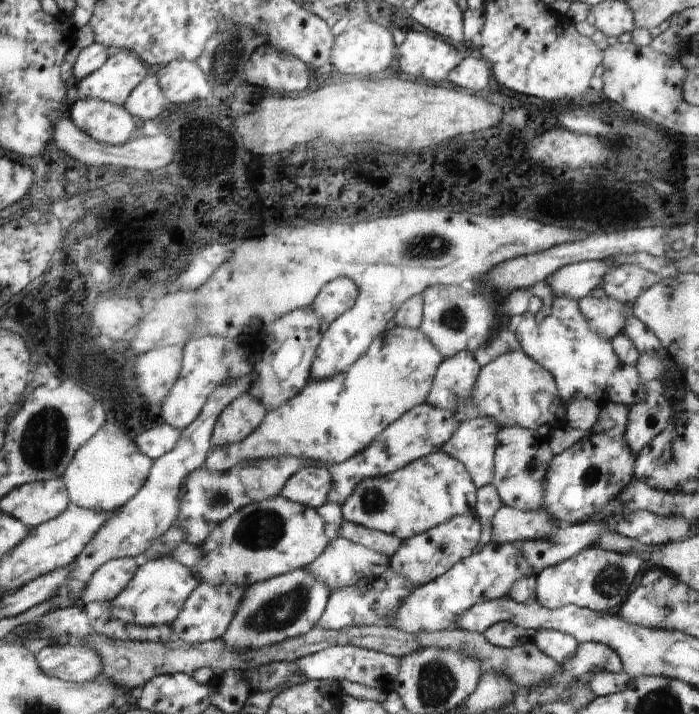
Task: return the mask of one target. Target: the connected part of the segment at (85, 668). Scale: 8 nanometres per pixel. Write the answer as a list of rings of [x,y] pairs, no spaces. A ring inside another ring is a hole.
[[[52,643],[37,655],[42,670],[49,676],[85,684],[102,677],[102,654],[86,644]]]

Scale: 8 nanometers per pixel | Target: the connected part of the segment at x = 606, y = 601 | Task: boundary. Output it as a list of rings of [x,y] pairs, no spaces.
[[[597,547],[586,548],[561,564],[544,568],[536,578],[536,598],[544,608],[552,610],[574,605],[606,613],[606,610],[618,608],[626,602],[626,594],[630,592],[642,564],[644,562],[638,554],[606,551]]]

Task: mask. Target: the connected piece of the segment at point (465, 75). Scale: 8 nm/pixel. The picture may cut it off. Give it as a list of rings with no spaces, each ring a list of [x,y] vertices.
[[[466,56],[450,74],[448,74],[448,82],[452,82],[458,88],[466,88],[466,90],[484,90],[488,84],[493,82],[493,73],[490,64],[480,58],[472,58]]]

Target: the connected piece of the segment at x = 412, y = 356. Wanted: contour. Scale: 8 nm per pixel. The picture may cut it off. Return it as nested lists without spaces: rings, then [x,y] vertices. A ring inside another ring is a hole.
[[[395,327],[386,330],[373,341],[373,344],[370,344],[369,351],[348,372],[336,374],[334,378],[326,380],[310,380],[295,398],[276,410],[270,410],[261,427],[245,440],[226,446],[212,446],[202,468],[220,474],[228,472],[242,462],[288,455],[316,460],[326,468],[345,462],[358,455],[358,452],[365,451],[386,428],[396,420],[400,420],[412,408],[426,403],[437,370],[445,360],[440,350],[434,348],[434,344],[420,332],[419,328]]]

